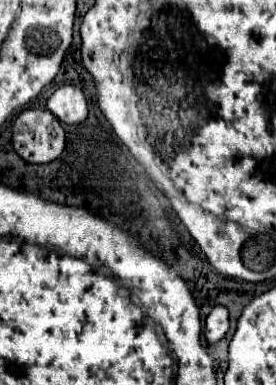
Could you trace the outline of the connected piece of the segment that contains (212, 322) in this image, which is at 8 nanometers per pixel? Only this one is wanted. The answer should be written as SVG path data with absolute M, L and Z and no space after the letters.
M223 305L213 307L213 311L209 313L207 321L205 321L205 337L209 343L215 343L219 339L225 337L225 333L229 331L229 311Z

